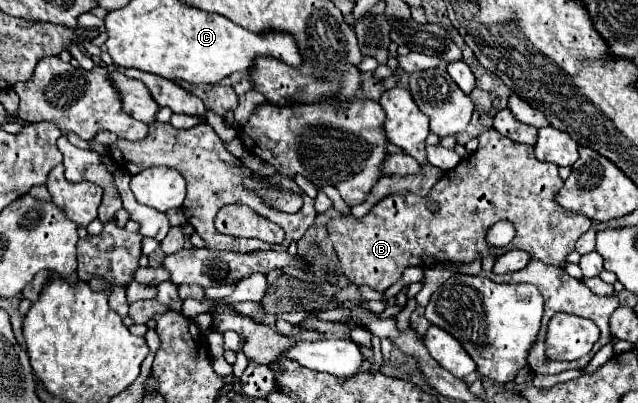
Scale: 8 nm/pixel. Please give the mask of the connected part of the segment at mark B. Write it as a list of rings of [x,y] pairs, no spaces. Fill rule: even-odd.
[[[487,130],[479,134],[477,152],[465,156],[431,188],[429,200],[441,204],[437,214],[427,210],[425,198],[397,192],[375,204],[363,218],[331,218],[327,232],[345,278],[381,292],[395,284],[409,266],[435,266],[449,260],[469,264],[477,254],[483,258],[489,254],[501,256],[513,248],[529,252],[535,260],[561,266],[565,256],[575,250],[577,238],[591,228],[591,220],[555,206],[555,192],[563,186],[557,170],[555,164],[537,160],[533,146],[511,142],[497,130]],[[499,220],[513,222],[517,238],[503,248],[493,248],[485,236],[489,226]]]

